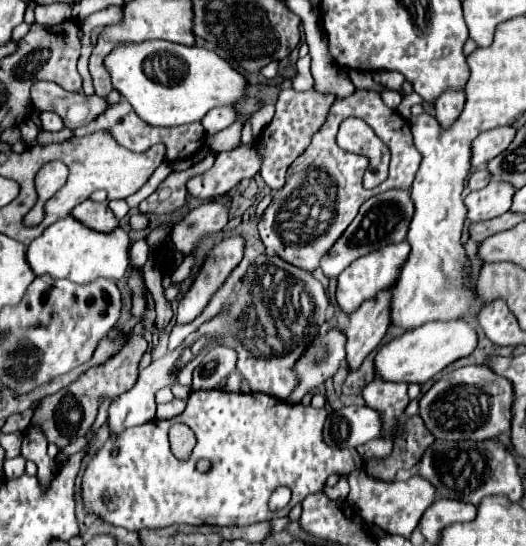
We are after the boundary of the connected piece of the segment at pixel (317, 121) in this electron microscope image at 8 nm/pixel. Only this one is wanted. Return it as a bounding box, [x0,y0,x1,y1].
[259,89,335,189]

